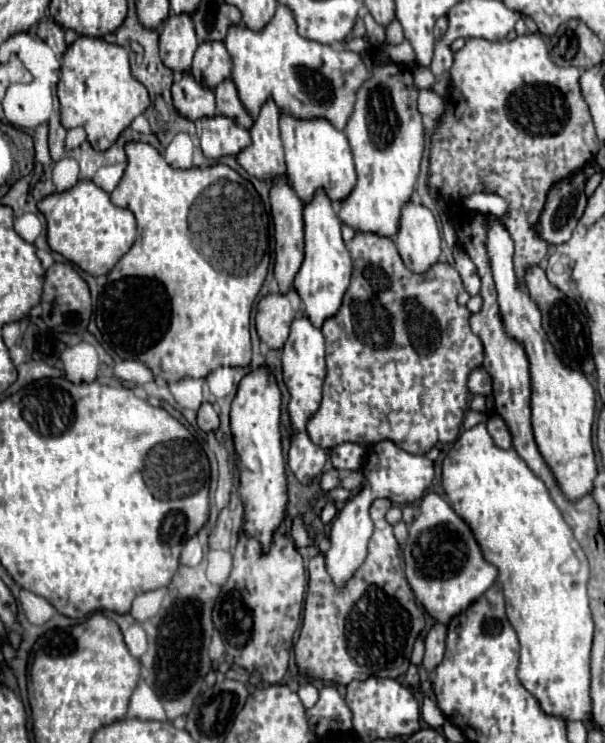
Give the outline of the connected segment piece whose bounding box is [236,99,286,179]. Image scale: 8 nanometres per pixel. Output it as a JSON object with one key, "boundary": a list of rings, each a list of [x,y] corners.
{"boundary":[[[268,99],[250,127],[252,143],[236,155],[238,163],[258,179],[274,179],[280,173],[286,173],[278,119],[280,109]]]}

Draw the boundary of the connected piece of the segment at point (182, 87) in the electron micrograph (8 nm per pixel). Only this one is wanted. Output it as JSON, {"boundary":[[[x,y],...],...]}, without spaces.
{"boundary":[[[176,73],[172,83],[172,99],[174,107],[188,119],[200,119],[208,117],[208,113],[216,113],[214,91],[198,83],[192,73]]]}

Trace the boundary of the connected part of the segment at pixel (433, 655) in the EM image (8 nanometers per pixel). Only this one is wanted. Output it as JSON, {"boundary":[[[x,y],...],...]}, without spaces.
{"boundary":[[[436,623],[426,635],[426,653],[424,653],[424,663],[422,663],[426,671],[432,671],[442,661],[444,643],[446,643],[446,625]]]}

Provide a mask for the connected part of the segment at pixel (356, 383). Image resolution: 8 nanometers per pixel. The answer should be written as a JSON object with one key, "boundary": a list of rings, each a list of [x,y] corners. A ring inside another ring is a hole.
{"boundary":[[[356,231],[354,239],[348,243],[348,251],[350,251],[352,263],[354,263],[354,267],[352,267],[352,281],[350,281],[350,287],[344,293],[344,299],[342,299],[342,305],[340,305],[338,313],[328,317],[324,321],[324,325],[322,325],[322,333],[326,337],[328,375],[326,375],[324,387],[322,387],[322,403],[320,403],[318,411],[308,419],[306,433],[312,439],[312,443],[316,443],[316,445],[320,445],[324,449],[332,449],[334,445],[340,445],[340,443],[346,443],[346,441],[358,443],[362,447],[368,447],[368,445],[374,445],[376,441],[390,439],[400,449],[404,449],[404,451],[408,451],[412,455],[426,455],[438,441],[440,443],[452,443],[458,437],[464,413],[468,409],[468,399],[470,399],[468,397],[470,393],[468,393],[468,387],[466,387],[466,379],[468,379],[468,373],[472,369],[480,367],[482,359],[484,359],[482,341],[470,329],[470,311],[466,307],[458,305],[458,301],[456,301],[458,293],[462,291],[460,275],[456,273],[456,269],[450,263],[442,263],[442,261],[434,263],[426,273],[412,273],[402,263],[394,241],[390,237],[382,237],[382,235],[376,235],[376,233]]]}

